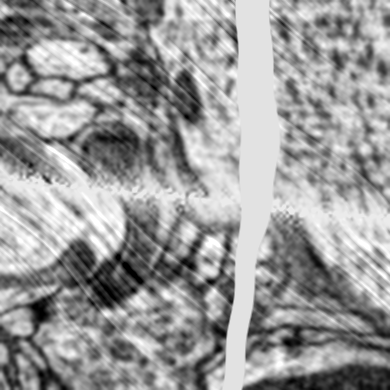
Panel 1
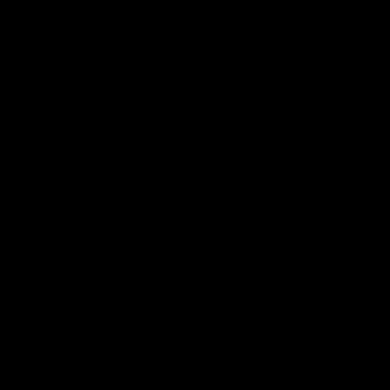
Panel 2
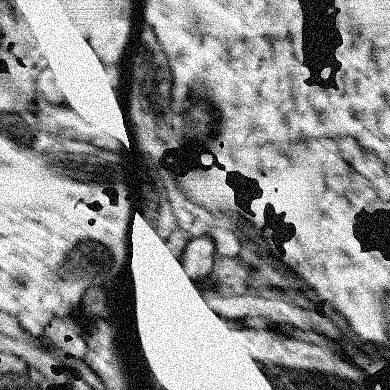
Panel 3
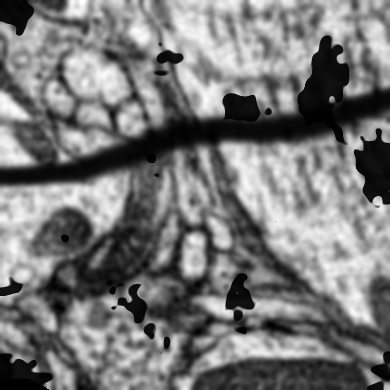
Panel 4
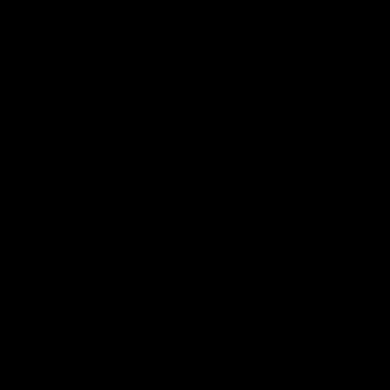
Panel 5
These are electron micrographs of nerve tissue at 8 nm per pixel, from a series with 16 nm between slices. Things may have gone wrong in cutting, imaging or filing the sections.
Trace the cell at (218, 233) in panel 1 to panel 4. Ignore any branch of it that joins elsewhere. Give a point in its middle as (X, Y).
(192, 266)

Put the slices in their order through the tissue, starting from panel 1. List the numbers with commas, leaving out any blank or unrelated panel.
1, 3, 4

